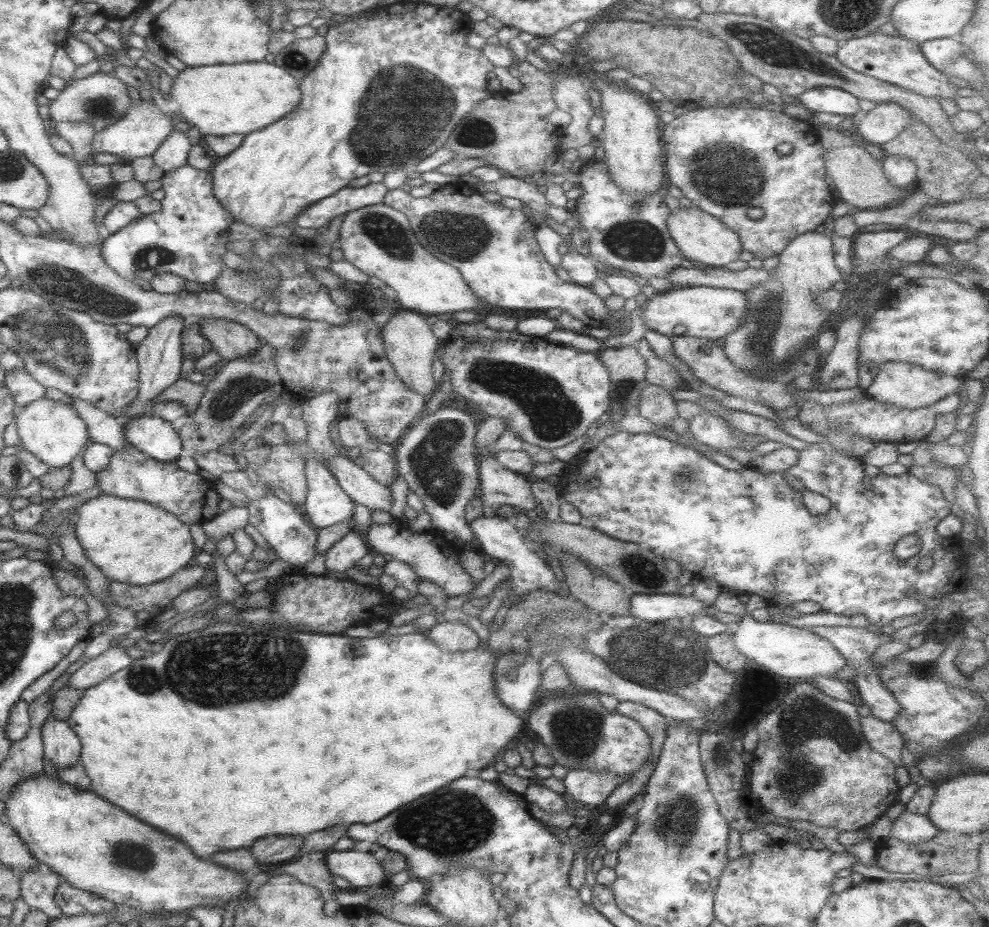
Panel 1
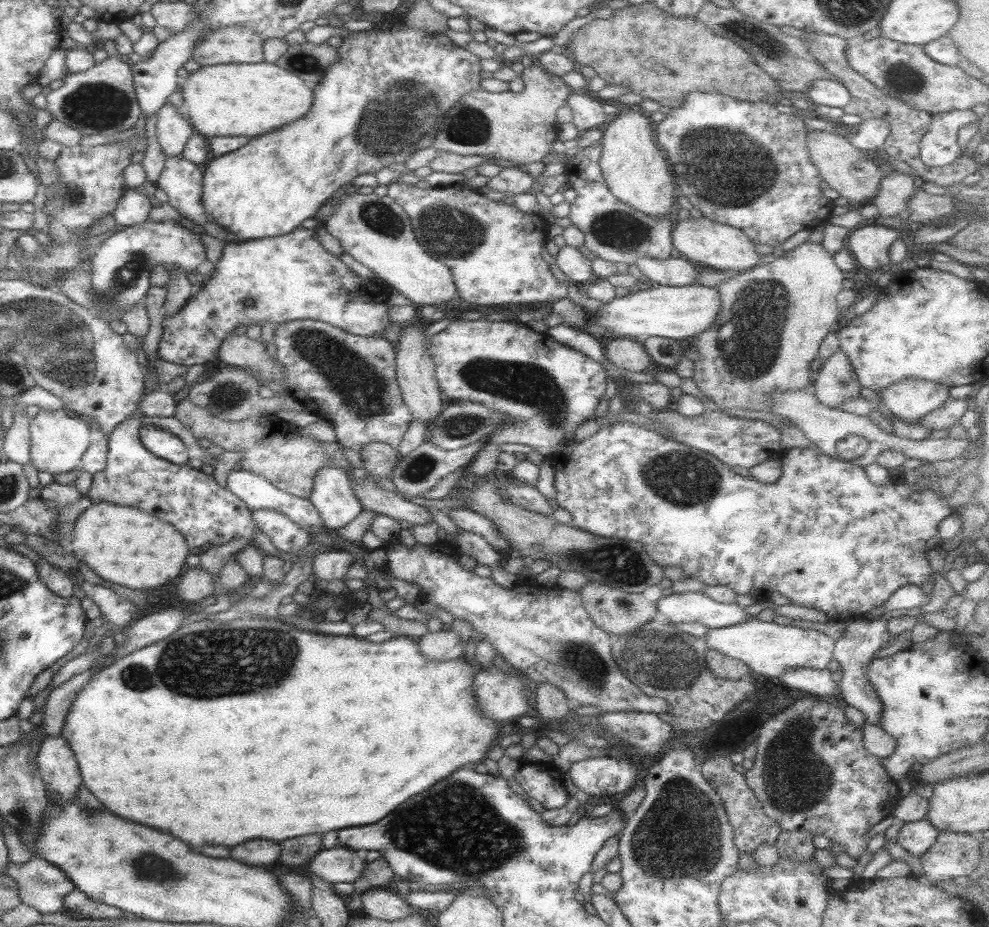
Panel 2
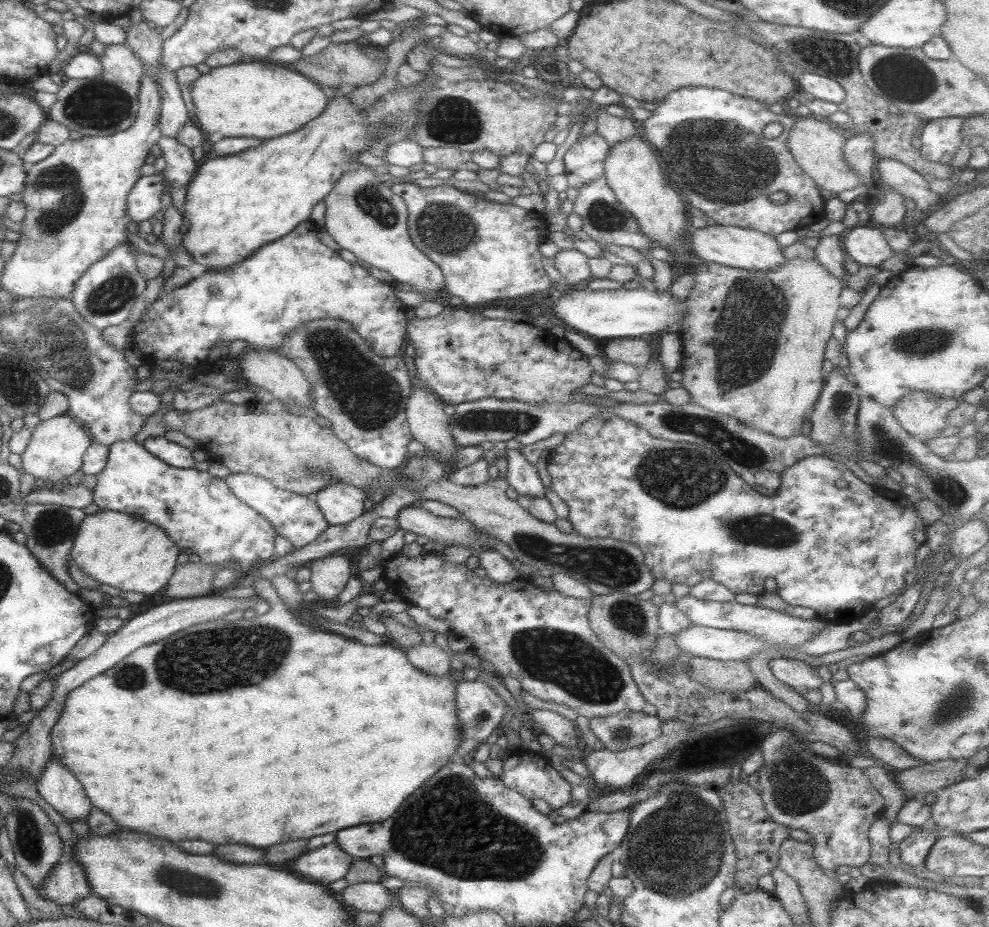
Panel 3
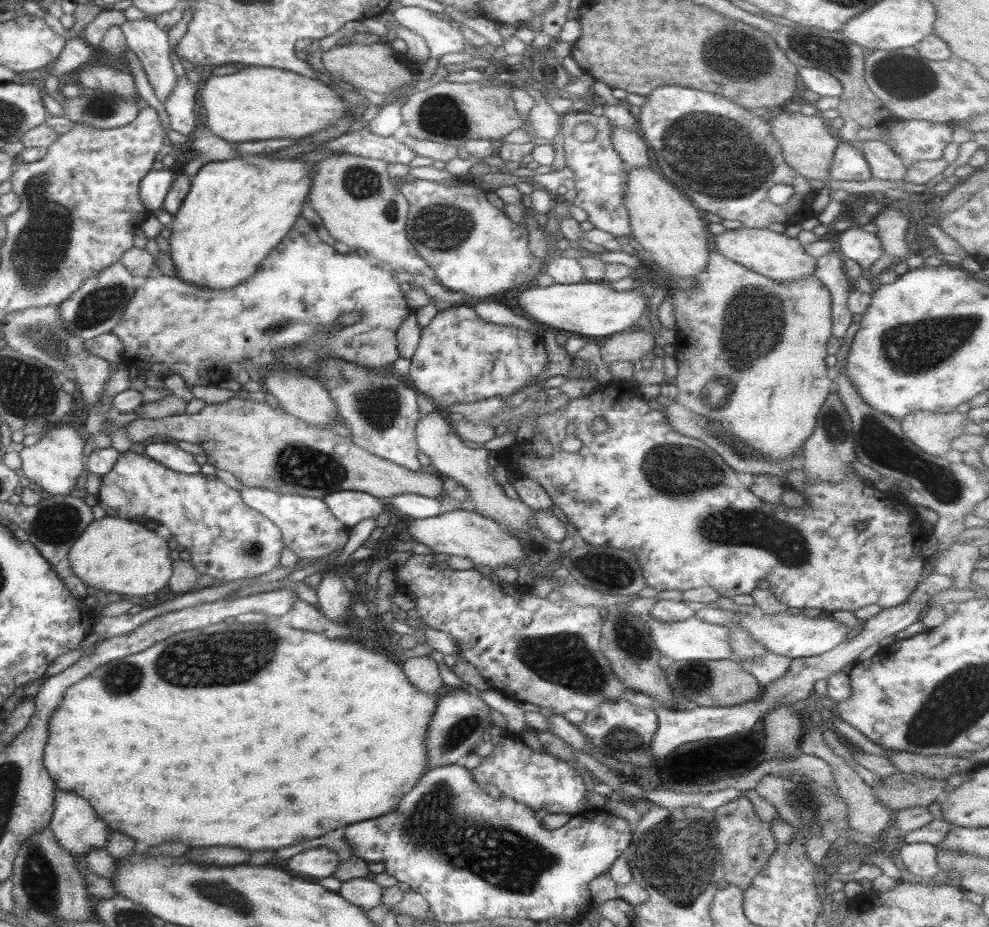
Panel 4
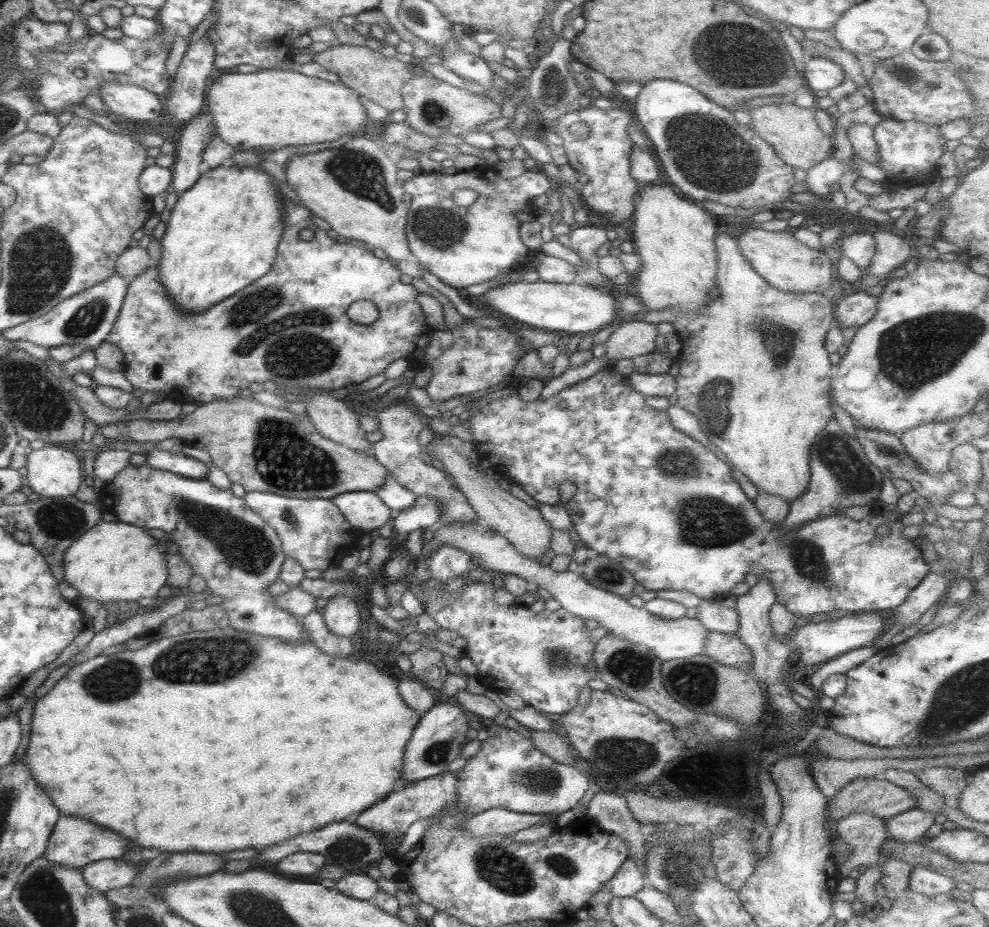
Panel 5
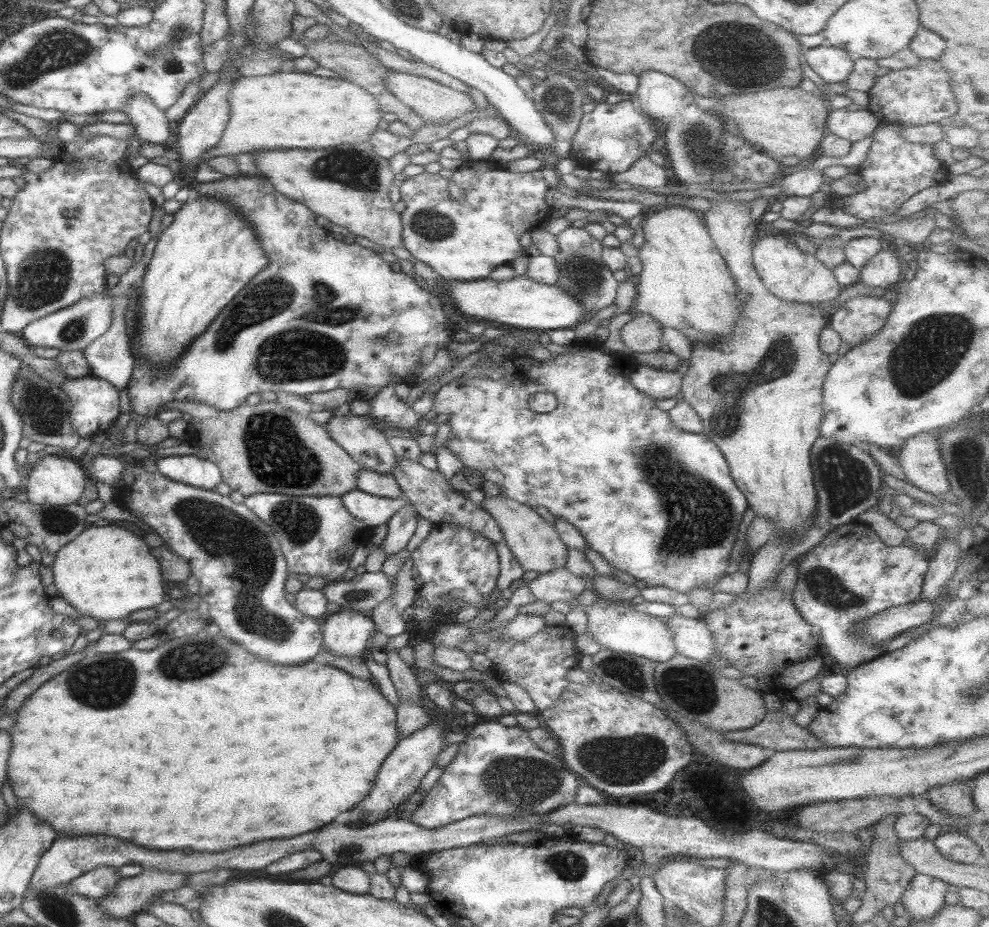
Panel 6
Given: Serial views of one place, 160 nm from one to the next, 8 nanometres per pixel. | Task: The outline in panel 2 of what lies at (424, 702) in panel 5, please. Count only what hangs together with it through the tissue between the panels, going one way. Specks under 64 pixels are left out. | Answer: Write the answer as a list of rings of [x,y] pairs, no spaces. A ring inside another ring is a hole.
[[[444,627],[437,632],[427,632],[416,640],[416,647],[419,649],[421,656],[427,660],[451,660],[453,658],[462,658],[464,654],[464,647],[459,643],[460,638],[457,633],[451,630],[451,627]]]

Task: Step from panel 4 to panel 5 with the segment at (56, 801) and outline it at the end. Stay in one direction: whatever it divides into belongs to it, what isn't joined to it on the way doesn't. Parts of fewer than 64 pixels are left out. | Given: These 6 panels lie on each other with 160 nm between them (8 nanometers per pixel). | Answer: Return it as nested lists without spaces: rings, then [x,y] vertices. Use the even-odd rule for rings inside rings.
[[[61,816],[54,824],[49,835],[43,859],[65,867],[65,869],[83,869],[87,864],[102,859],[120,859],[132,848],[133,842],[121,838],[119,834],[107,830],[107,828],[97,828],[95,824],[87,820],[77,820],[77,818],[65,818]]]

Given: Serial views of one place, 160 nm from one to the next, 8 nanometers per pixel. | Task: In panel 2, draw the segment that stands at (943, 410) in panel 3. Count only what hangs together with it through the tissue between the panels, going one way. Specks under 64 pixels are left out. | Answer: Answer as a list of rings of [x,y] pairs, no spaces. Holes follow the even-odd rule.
[[[906,378],[895,385],[877,391],[880,397],[881,408],[889,410],[889,414],[898,418],[904,427],[916,428],[916,422],[939,408],[947,399],[948,389],[937,383]]]

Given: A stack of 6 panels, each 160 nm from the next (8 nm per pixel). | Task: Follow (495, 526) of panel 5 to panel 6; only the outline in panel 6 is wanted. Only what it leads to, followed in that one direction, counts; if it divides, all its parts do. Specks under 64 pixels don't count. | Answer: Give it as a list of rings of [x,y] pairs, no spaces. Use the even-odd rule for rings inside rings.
[[[500,495],[484,497],[481,502],[481,509],[495,520],[507,548],[524,571],[533,570],[537,574],[545,574],[554,568],[564,568],[568,548],[559,540],[553,525],[541,519],[534,509]]]

